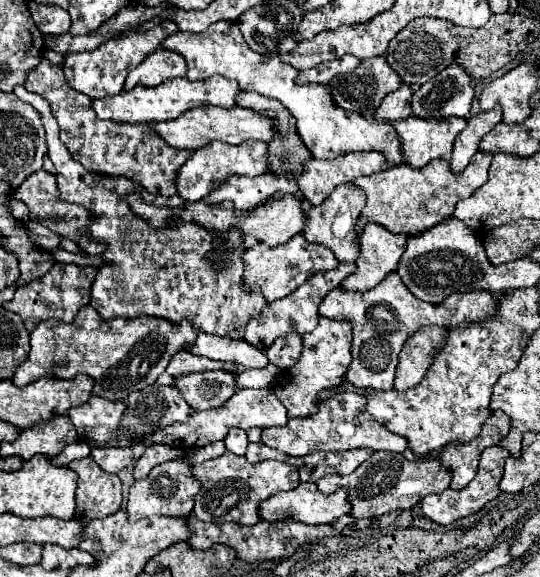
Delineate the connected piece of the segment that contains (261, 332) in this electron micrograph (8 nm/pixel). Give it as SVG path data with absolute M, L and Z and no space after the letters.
M340 263L332 271L322 271L322 273L312 275L312 279L308 279L308 283L302 283L292 295L286 295L286 299L278 299L278 301L268 303L264 307L264 311L256 319L250 319L250 323L246 325L244 339L250 341L252 345L260 347L260 349L268 349L278 337L286 335L288 331L298 331L300 335L312 331L316 327L316 323L318 323L318 305L322 303L322 299L332 289L336 289L354 269L356 269L354 263Z

